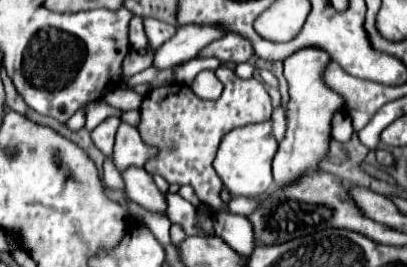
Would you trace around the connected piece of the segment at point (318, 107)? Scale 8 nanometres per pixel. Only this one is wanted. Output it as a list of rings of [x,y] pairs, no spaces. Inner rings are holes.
[[[303,48],[291,54],[283,62],[291,100],[287,104],[287,134],[283,142],[279,142],[279,150],[273,160],[273,176],[275,176],[277,188],[297,180],[309,170],[317,170],[319,160],[327,154],[333,112],[343,108],[341,96],[333,94],[321,80],[321,72],[327,62],[329,62],[329,56],[323,50],[313,50],[313,48]]]

